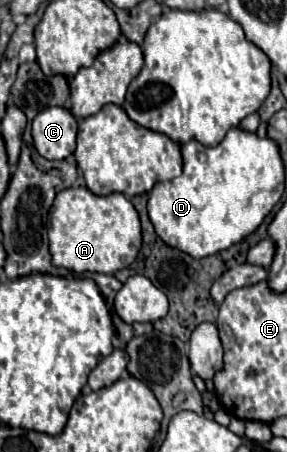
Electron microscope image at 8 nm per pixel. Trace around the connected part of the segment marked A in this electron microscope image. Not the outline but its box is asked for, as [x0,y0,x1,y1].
[49,186,141,274]

